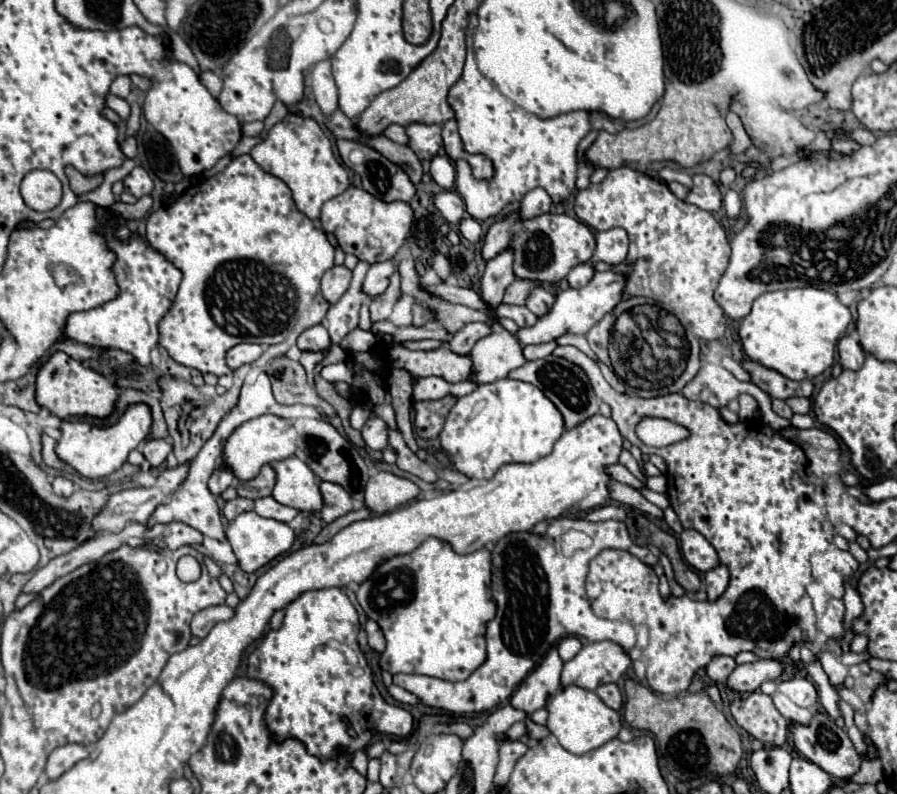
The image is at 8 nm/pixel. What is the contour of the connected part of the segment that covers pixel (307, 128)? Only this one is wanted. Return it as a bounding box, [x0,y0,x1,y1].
[252,114,350,220]

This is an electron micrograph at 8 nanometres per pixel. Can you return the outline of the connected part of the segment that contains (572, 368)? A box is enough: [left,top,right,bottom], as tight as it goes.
[508,354,600,430]

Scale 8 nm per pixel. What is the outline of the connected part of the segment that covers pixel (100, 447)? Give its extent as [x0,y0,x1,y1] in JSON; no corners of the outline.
[54,404,152,478]

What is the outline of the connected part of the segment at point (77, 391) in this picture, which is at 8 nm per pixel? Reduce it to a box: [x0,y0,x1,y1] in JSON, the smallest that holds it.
[36,352,118,418]

